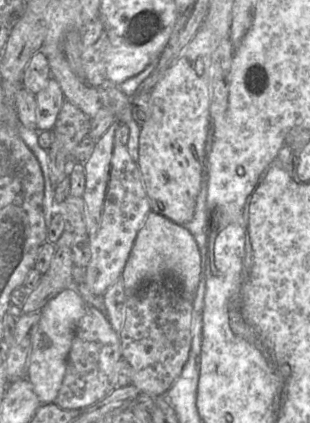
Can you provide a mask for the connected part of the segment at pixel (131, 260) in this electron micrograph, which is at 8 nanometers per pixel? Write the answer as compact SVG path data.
M150 211L137 233L120 280L129 295L148 283L167 276L173 277L192 301L199 285L200 273L200 251L192 234L183 225Z

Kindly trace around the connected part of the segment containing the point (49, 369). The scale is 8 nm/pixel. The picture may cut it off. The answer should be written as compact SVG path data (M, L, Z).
M73 284L47 302L41 309L41 318L32 337L26 378L33 384L41 404L55 402L65 376L76 324L83 316L86 304L77 291L79 285Z

